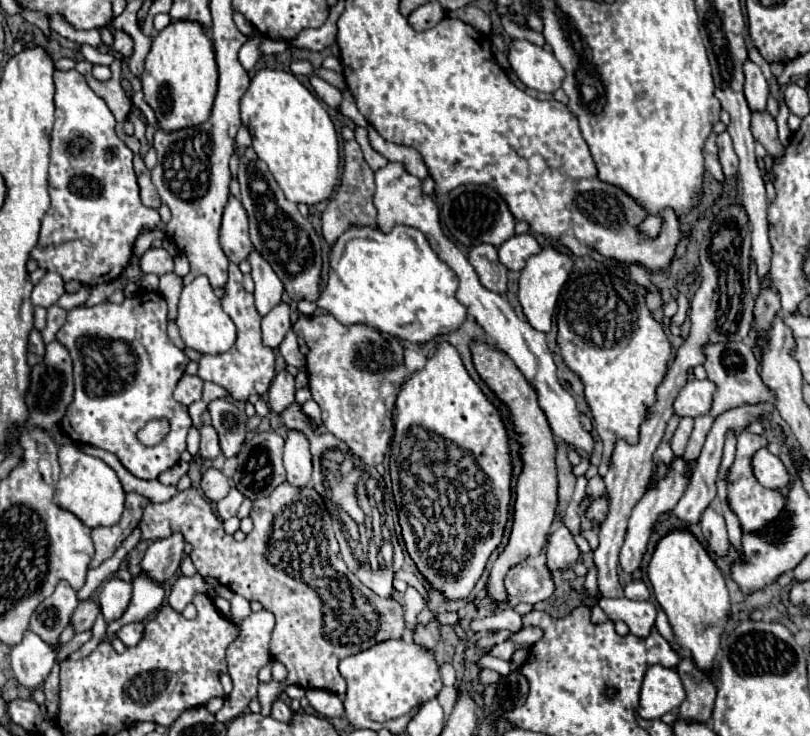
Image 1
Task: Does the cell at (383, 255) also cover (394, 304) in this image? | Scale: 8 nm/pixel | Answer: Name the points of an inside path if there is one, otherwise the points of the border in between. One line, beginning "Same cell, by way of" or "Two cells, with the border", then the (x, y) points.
Same cell, by way of (386, 278)

